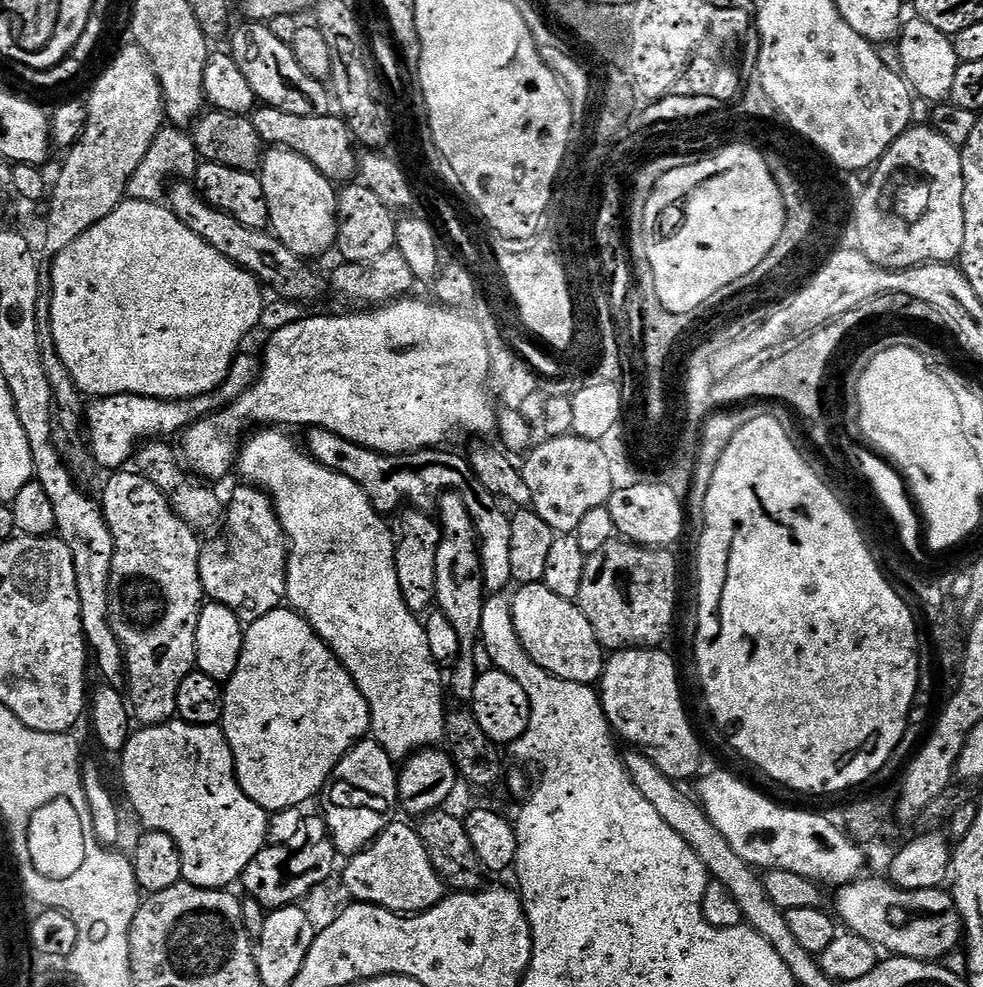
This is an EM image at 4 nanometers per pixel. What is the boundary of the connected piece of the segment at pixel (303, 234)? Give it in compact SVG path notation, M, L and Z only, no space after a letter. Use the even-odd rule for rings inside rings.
M272 146L265 151L258 169L262 190L268 207L268 223L271 231L294 254L305 258L320 256L333 251L337 243L336 202L337 185L327 180L302 154L289 148Z

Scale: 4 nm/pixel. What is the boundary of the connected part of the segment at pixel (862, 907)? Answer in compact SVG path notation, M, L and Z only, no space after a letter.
M868 874L839 885L835 892L835 915L839 923L847 931L856 932L875 944L877 949L884 951L885 948L888 951L885 953L936 962L961 947L964 919L956 909L951 891L944 888L906 890L887 878L879 880Z

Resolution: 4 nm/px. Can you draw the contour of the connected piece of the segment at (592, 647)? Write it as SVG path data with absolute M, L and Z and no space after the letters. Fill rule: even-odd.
M521 584L511 593L512 597L512 621L514 630L522 642L524 649L534 658L542 670L546 670L551 676L557 676L570 682L595 685L600 675L604 673L606 649L600 645L600 639L594 634L594 626L586 622L586 614L582 614L579 603L566 598L558 598L554 590L550 590L545 584Z

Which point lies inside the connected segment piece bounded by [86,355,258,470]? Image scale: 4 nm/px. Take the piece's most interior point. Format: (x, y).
(116, 426)

